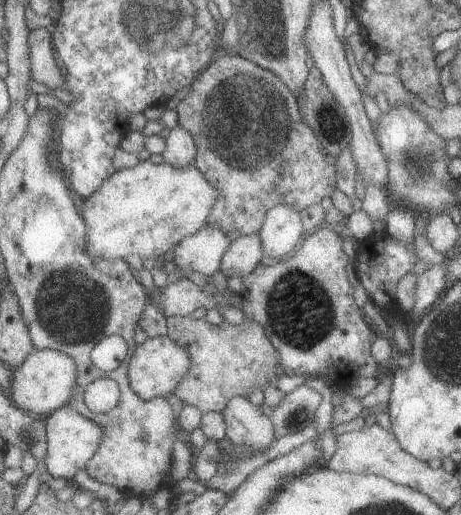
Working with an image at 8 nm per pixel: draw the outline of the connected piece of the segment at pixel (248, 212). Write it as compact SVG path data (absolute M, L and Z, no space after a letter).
M218 53L210 65L195 77L195 80L191 83L189 94L177 105L176 111L179 117L179 126L191 133L197 149L193 165L205 175L205 179L211 185L215 185L215 189L219 193L217 201L215 201L215 205L211 209L211 215L207 217L206 225L213 225L213 227L223 229L231 242L235 241L237 237L258 233L269 209L279 205L279 203L287 203L293 209L301 212L311 205L320 203L325 197L330 197L336 191L336 165L331 165L327 162L328 154L325 152L325 149L322 149L321 143L319 143L313 131L305 123L301 123L301 115L299 115L297 103L298 100L291 93L289 87L277 75L271 73L271 71L265 70L239 56Z

